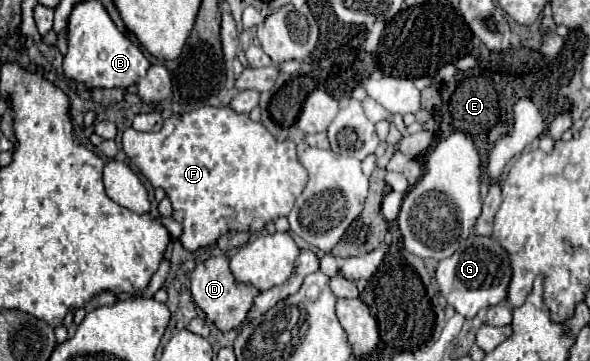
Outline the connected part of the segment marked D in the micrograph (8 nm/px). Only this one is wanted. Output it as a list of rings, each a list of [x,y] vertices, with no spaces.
[[[212,256],[200,264],[196,264],[194,272],[190,274],[190,292],[196,302],[196,306],[206,314],[208,320],[214,322],[214,326],[220,332],[230,332],[240,328],[250,308],[254,306],[254,298],[260,294],[252,284],[238,284],[234,274],[230,272],[230,258],[228,256]]]

